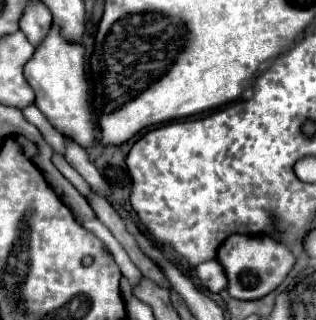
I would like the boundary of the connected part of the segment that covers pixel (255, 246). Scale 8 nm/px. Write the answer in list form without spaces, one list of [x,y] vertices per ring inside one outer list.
[[[231,235],[221,245],[221,253],[217,255],[229,279],[229,295],[235,299],[243,299],[243,301],[261,299],[267,293],[271,293],[275,287],[279,287],[285,281],[285,277],[289,275],[289,271],[293,269],[297,261],[297,257],[287,245],[277,243],[275,239],[267,235],[255,235],[255,237]]]

